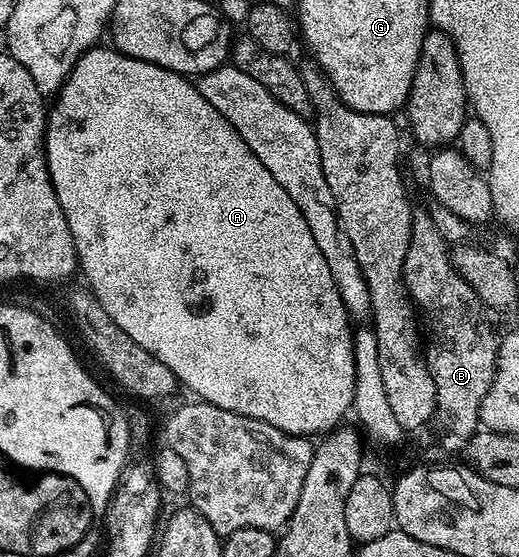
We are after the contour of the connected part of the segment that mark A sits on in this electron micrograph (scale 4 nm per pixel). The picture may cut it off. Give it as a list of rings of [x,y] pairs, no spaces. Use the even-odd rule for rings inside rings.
[[[98,45],[81,54],[79,61],[66,77],[57,98],[52,100],[45,121],[45,162],[49,164],[49,176],[53,178],[53,188],[59,197],[59,205],[67,217],[67,225],[73,234],[80,274],[82,276],[85,274],[85,279],[89,282],[86,283],[88,290],[92,291],[93,296],[99,301],[99,305],[103,305],[103,309],[107,309],[107,313],[111,313],[115,325],[119,325],[119,329],[123,329],[123,333],[127,333],[127,337],[131,337],[131,341],[135,341],[135,345],[143,345],[143,349],[147,349],[147,353],[151,353],[151,357],[159,357],[159,361],[163,361],[163,365],[167,365],[167,369],[171,369],[171,373],[175,373],[178,384],[184,390],[186,387],[187,390],[194,391],[197,394],[194,396],[198,400],[211,405],[219,405],[219,409],[227,409],[231,413],[258,419],[267,425],[275,425],[275,429],[283,429],[283,433],[288,435],[321,437],[334,430],[335,425],[342,422],[340,419],[345,414],[347,416],[350,414],[353,405],[355,357],[353,356],[354,332],[349,331],[351,316],[339,297],[335,277],[331,277],[331,269],[327,269],[327,261],[323,257],[323,253],[319,253],[319,245],[315,245],[315,237],[311,237],[311,229],[307,229],[307,221],[303,217],[303,213],[299,213],[299,205],[295,205],[295,201],[291,201],[291,197],[287,197],[287,189],[283,189],[283,185],[279,185],[279,181],[275,181],[275,177],[271,177],[271,173],[267,173],[267,169],[261,164],[259,157],[255,157],[255,153],[251,153],[247,141],[243,141],[243,137],[239,137],[239,133],[233,128],[231,121],[227,121],[227,117],[223,117],[223,113],[219,113],[215,109],[215,105],[211,105],[211,101],[207,101],[207,97],[203,97],[203,93],[199,93],[196,82],[192,78],[175,73],[171,69],[163,69],[159,65],[148,63],[142,59],[127,57],[109,45],[106,47]]]

